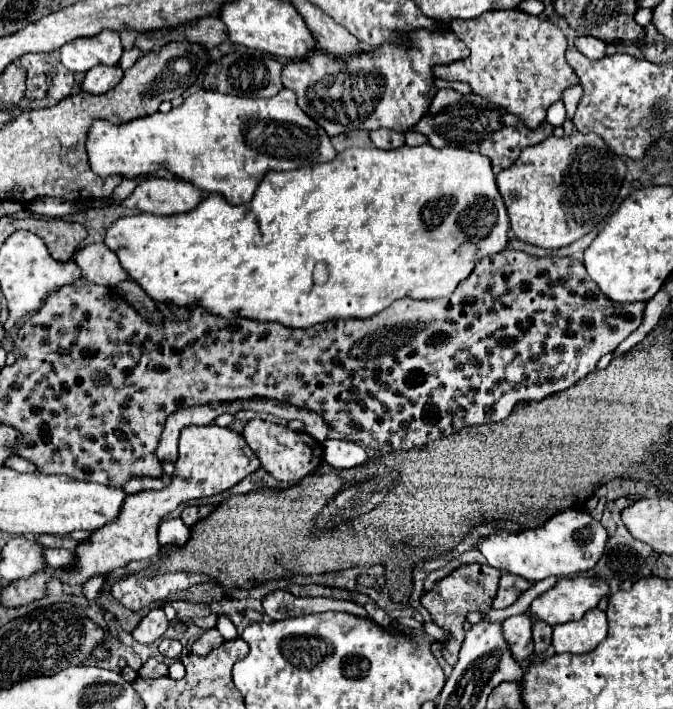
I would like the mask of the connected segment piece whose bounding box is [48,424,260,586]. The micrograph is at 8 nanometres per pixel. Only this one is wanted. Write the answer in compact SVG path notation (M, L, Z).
M216 424L208 426L188 426L180 434L180 448L178 448L178 460L176 470L172 476L170 486L162 490L148 490L130 494L124 502L124 510L120 510L120 518L112 522L112 526L106 526L104 530L98 530L88 540L80 542L76 548L76 568L68 572L52 570L48 568L48 574L56 574L62 578L64 584L84 584L88 578L96 574L110 574L118 568L124 568L128 562L134 560L150 560L156 558L160 552L158 544L158 526L160 522L172 514L180 504L190 502L194 498L214 496L220 494L232 486L236 486L240 480L244 480L248 474L256 472L260 468L260 462L256 454L246 444L244 436L230 430L220 428Z

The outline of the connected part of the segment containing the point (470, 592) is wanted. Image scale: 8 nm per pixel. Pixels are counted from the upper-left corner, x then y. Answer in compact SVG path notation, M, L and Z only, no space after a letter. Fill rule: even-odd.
M462 564L454 572L450 572L446 578L438 580L432 590L426 590L422 594L420 604L424 604L424 608L430 612L432 620L450 634L448 640L440 642L442 644L440 652L450 666L454 666L458 662L458 650L464 642L464 628L462 628L464 616L472 610L478 610L480 614L490 610L492 600L498 590L498 582L500 582L500 570L496 570L488 564Z

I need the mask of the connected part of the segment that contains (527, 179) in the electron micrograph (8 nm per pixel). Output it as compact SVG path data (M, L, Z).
M572 132L570 136L550 136L530 146L508 170L496 176L496 182L516 238L556 250L580 240L610 216L624 176L624 160L600 136Z

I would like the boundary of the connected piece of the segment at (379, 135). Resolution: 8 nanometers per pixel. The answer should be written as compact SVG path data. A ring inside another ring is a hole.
M380 128L380 130L372 130L370 132L370 140L376 148L382 150L392 150L392 148L400 148L404 144L404 134L396 132L396 130L388 130L388 128Z

